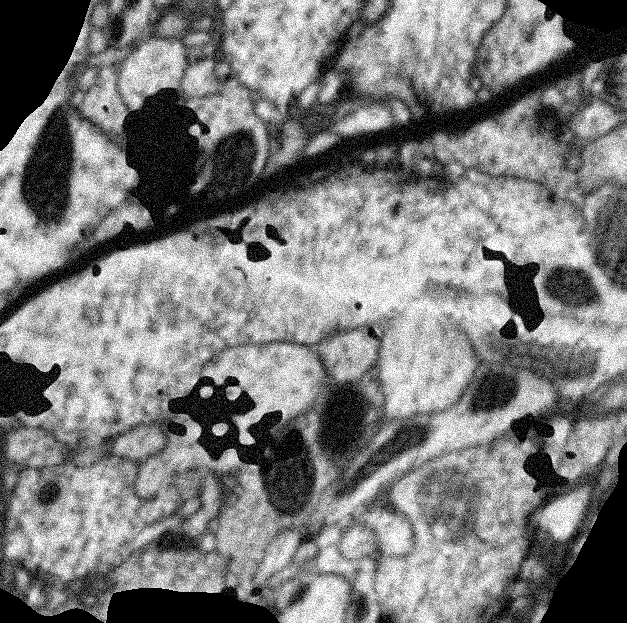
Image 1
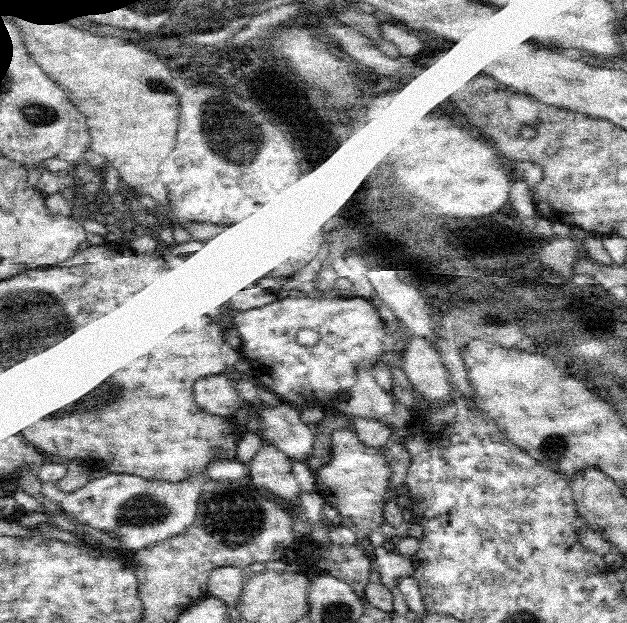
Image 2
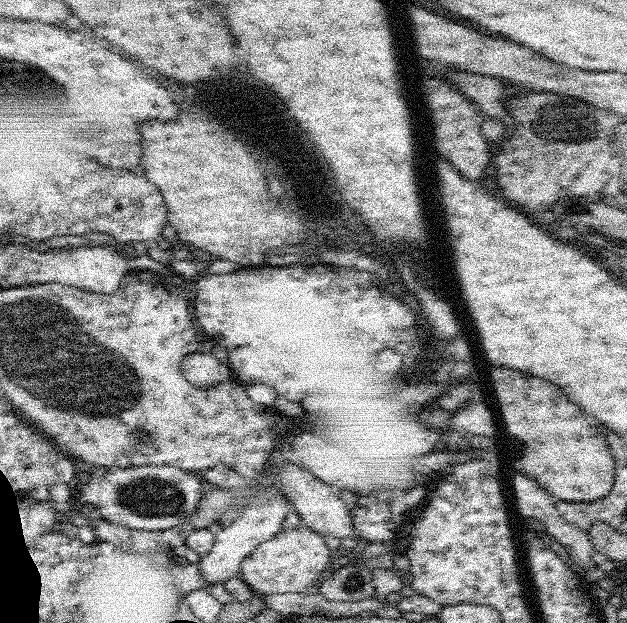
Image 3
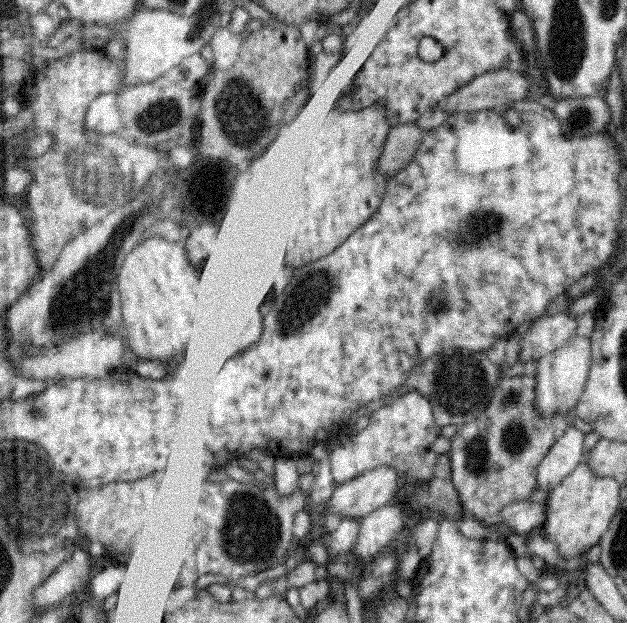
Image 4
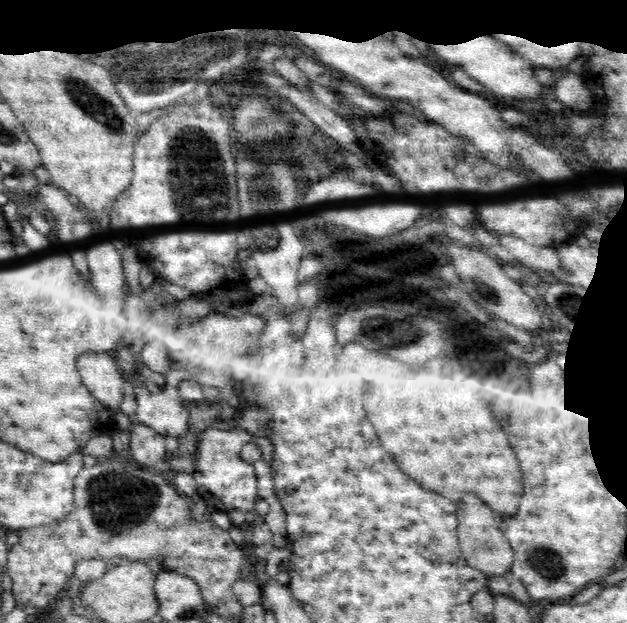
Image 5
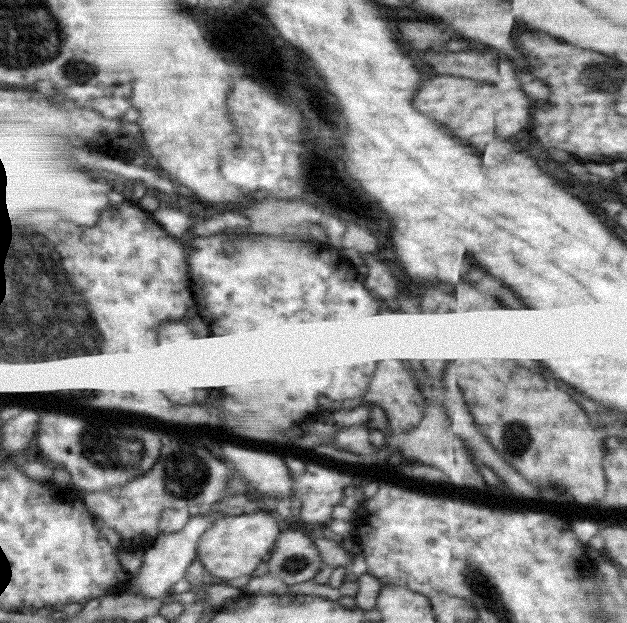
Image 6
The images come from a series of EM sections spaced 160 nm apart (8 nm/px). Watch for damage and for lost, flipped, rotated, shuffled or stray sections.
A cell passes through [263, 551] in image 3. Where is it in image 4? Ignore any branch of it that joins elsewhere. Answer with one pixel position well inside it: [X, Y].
[581, 506]

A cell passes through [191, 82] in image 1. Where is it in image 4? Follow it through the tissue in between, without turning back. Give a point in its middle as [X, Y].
[527, 517]

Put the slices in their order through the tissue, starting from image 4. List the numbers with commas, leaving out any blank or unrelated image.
4, 1, 5, 2, 6, 3

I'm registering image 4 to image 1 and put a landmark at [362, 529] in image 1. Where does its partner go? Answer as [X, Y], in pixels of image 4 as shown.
[163, 106]

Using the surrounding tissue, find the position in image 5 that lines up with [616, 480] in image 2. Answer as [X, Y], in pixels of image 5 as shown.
[502, 533]

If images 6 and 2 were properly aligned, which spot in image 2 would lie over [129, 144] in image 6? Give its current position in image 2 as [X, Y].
[107, 193]

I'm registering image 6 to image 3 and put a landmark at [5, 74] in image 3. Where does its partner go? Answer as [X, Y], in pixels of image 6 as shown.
[27, 8]

